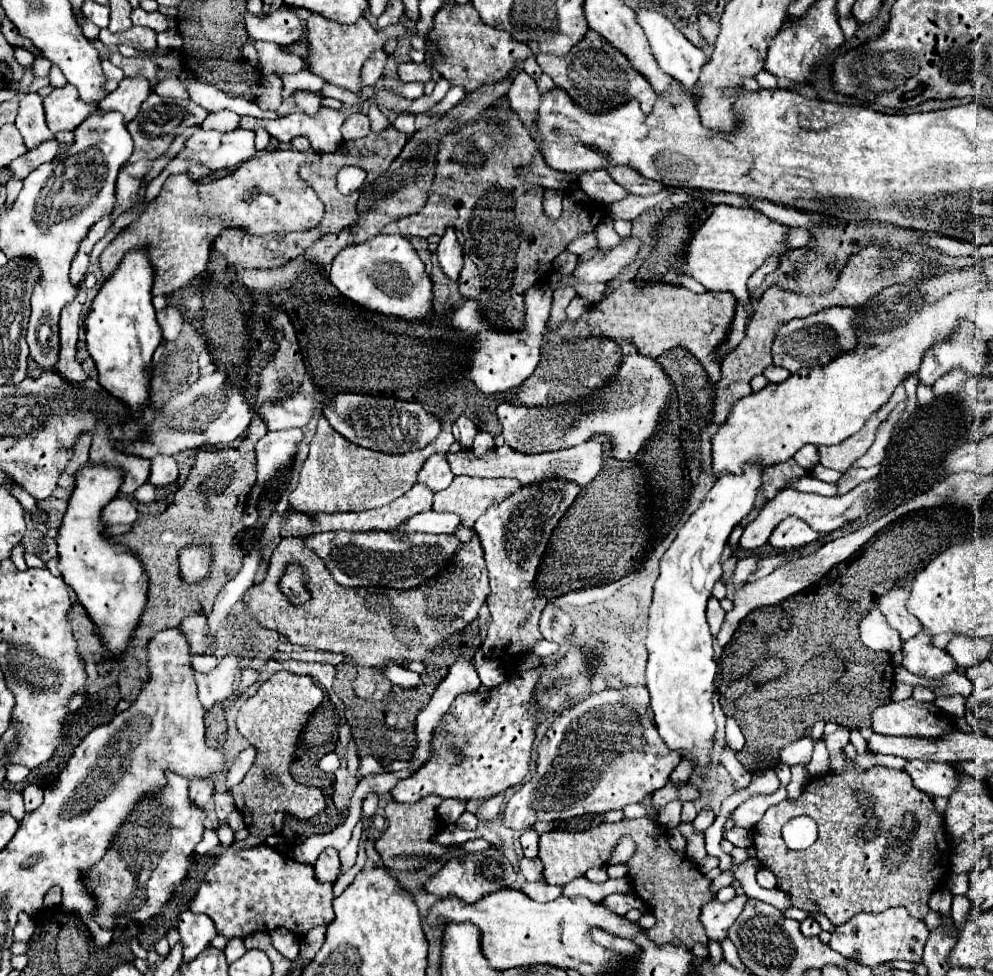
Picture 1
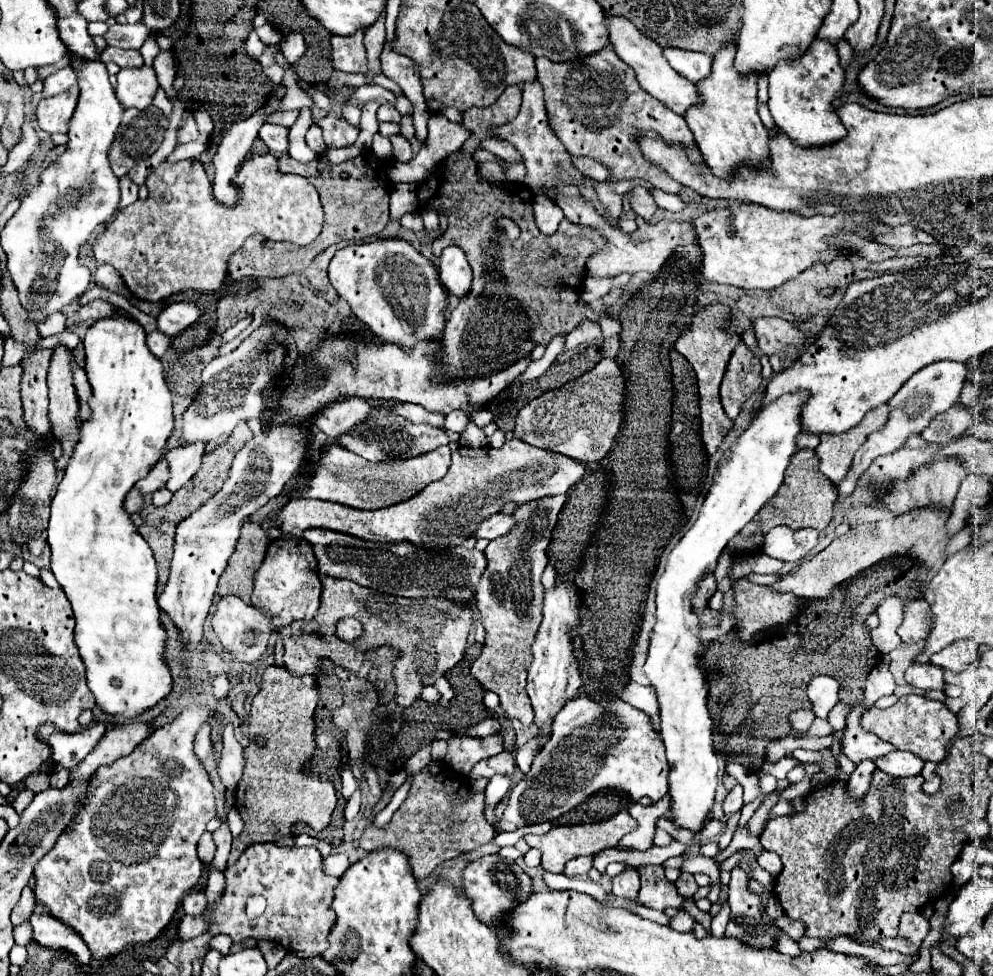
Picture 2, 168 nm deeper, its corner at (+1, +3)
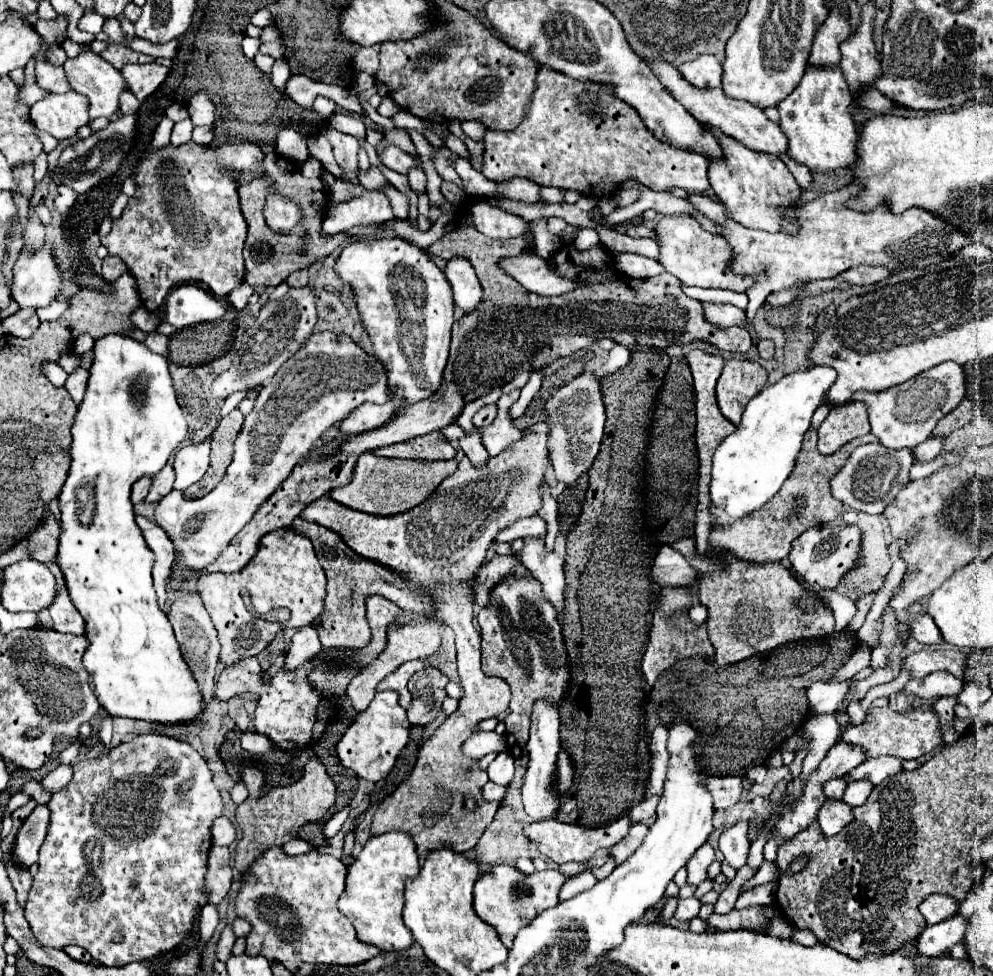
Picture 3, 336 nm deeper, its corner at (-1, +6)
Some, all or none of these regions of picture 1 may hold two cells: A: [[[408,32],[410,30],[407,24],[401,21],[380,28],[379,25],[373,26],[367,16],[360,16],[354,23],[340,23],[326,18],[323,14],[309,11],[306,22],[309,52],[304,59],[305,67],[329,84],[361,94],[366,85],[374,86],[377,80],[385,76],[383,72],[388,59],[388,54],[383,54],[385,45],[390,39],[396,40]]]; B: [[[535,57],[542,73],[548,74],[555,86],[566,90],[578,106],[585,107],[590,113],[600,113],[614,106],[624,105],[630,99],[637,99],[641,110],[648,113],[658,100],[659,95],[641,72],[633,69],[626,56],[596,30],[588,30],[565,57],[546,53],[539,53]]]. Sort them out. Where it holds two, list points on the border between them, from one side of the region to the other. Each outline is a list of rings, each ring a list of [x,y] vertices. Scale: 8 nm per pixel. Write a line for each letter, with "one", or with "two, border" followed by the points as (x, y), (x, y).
A: two, border (382, 53), (376, 51), (363, 65), (361, 81), (365, 85)
B: one

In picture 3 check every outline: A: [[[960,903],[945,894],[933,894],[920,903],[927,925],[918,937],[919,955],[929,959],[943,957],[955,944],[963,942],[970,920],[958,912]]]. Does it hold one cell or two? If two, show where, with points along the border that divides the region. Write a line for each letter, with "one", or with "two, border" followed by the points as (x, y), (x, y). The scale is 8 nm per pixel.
A: two, border (957, 913), (942, 919), (927, 925)

